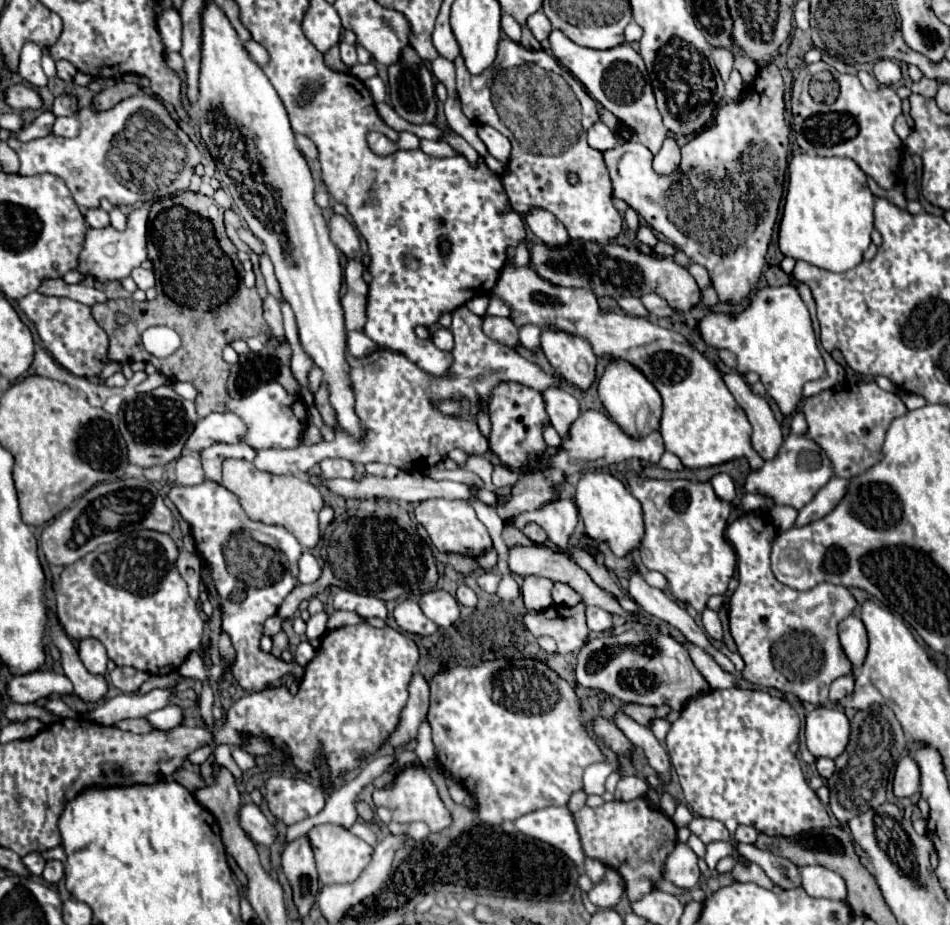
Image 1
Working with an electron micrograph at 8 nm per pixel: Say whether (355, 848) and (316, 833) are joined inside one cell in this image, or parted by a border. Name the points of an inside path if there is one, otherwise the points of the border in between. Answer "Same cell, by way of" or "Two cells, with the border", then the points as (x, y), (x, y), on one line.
Same cell, by way of (321, 843)

